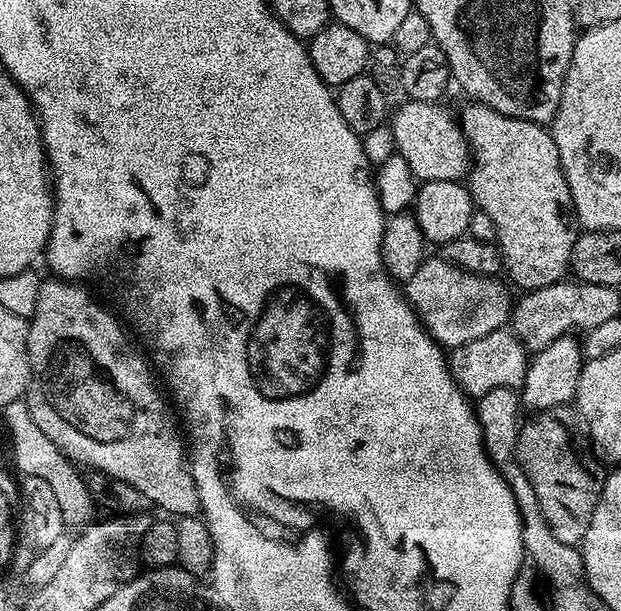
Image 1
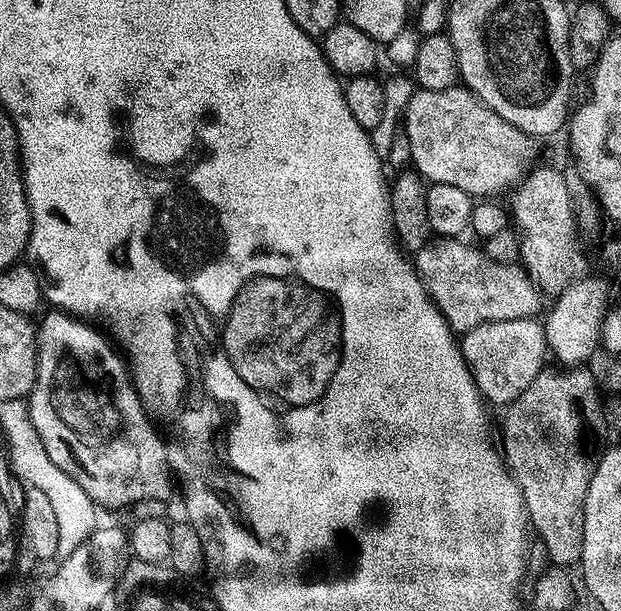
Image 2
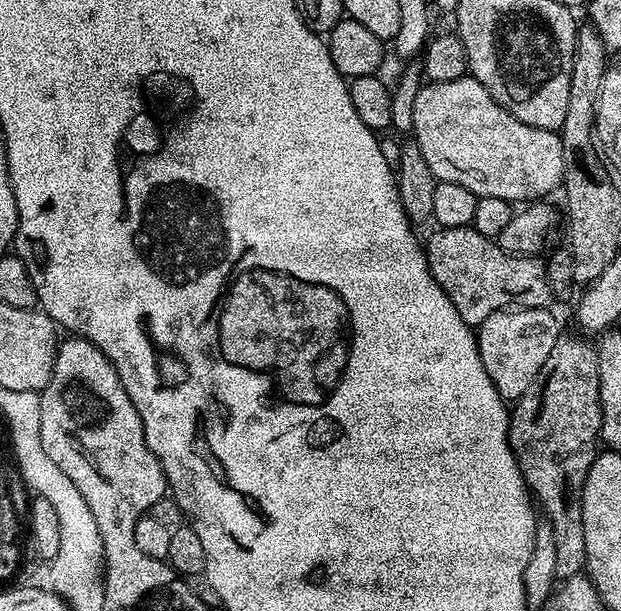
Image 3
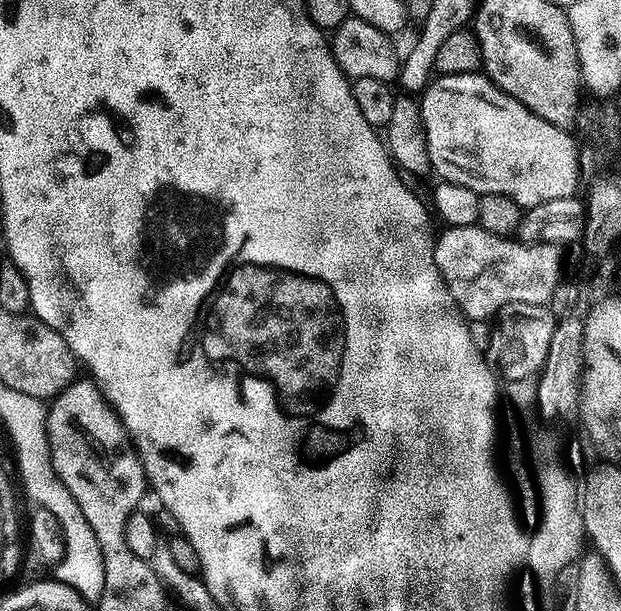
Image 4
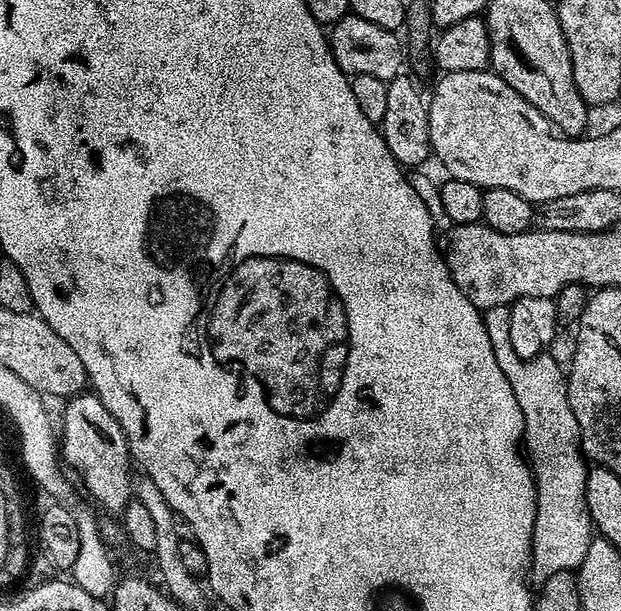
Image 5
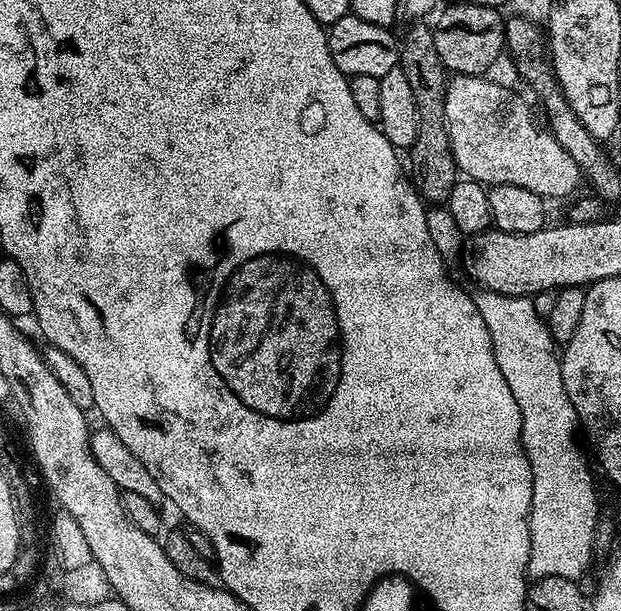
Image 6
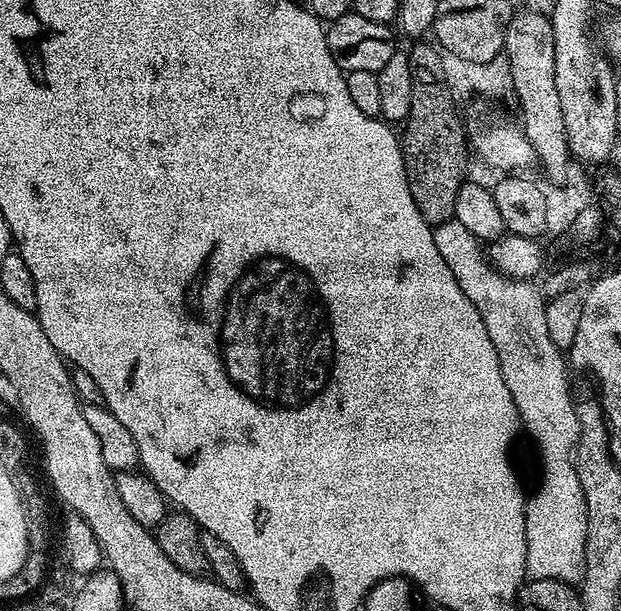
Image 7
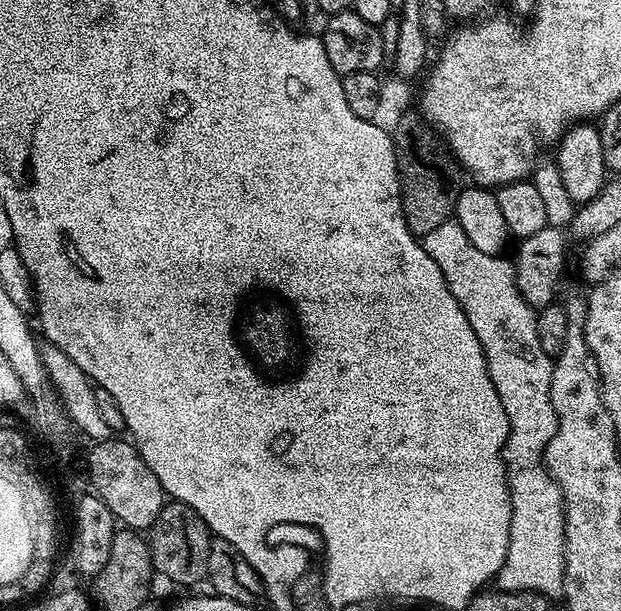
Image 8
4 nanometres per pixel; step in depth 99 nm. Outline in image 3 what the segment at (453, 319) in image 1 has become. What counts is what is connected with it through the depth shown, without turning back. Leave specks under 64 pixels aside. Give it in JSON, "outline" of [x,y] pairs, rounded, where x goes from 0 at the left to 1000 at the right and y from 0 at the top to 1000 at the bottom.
{"outline":[[[709,373],[686,393],[686,417],[689,439],[696,452],[712,468],[718,488],[731,494],[731,507],[744,514],[744,520],[755,534],[771,534],[778,524],[797,509],[812,506],[878,504],[890,496],[889,470],[882,460],[882,442],[874,430],[868,432],[863,419],[829,419],[812,412],[794,388],[770,383],[767,375]]]}

